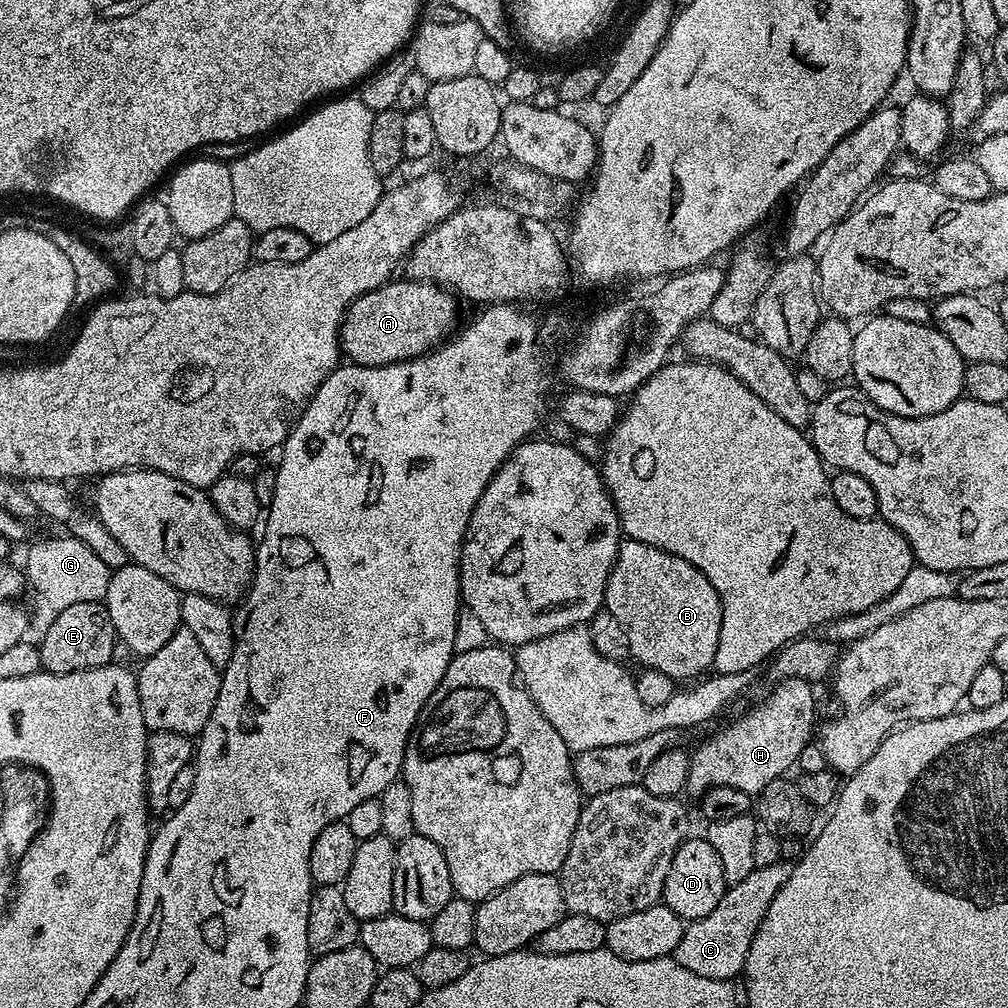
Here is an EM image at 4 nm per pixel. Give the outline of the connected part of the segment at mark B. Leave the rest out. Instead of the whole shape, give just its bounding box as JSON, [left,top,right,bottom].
[604,541,721,680]

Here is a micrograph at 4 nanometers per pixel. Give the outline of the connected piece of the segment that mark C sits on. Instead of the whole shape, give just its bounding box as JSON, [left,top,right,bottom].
[674,858,793,982]

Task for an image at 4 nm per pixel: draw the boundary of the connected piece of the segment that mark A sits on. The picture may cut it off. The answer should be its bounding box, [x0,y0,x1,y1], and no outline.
[340,279,456,368]

